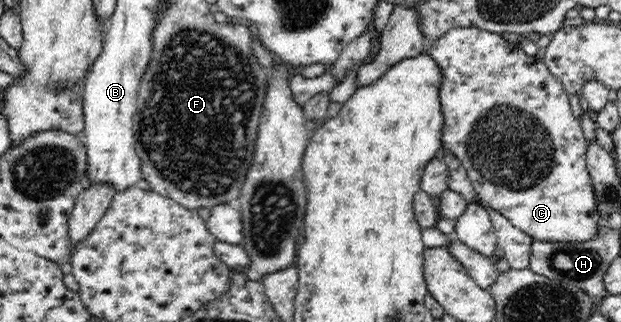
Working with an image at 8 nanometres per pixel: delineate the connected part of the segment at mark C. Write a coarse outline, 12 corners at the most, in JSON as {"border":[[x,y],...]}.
{"border":[[477,27],[428,42],[442,146],[544,243],[605,225],[546,63]]}

